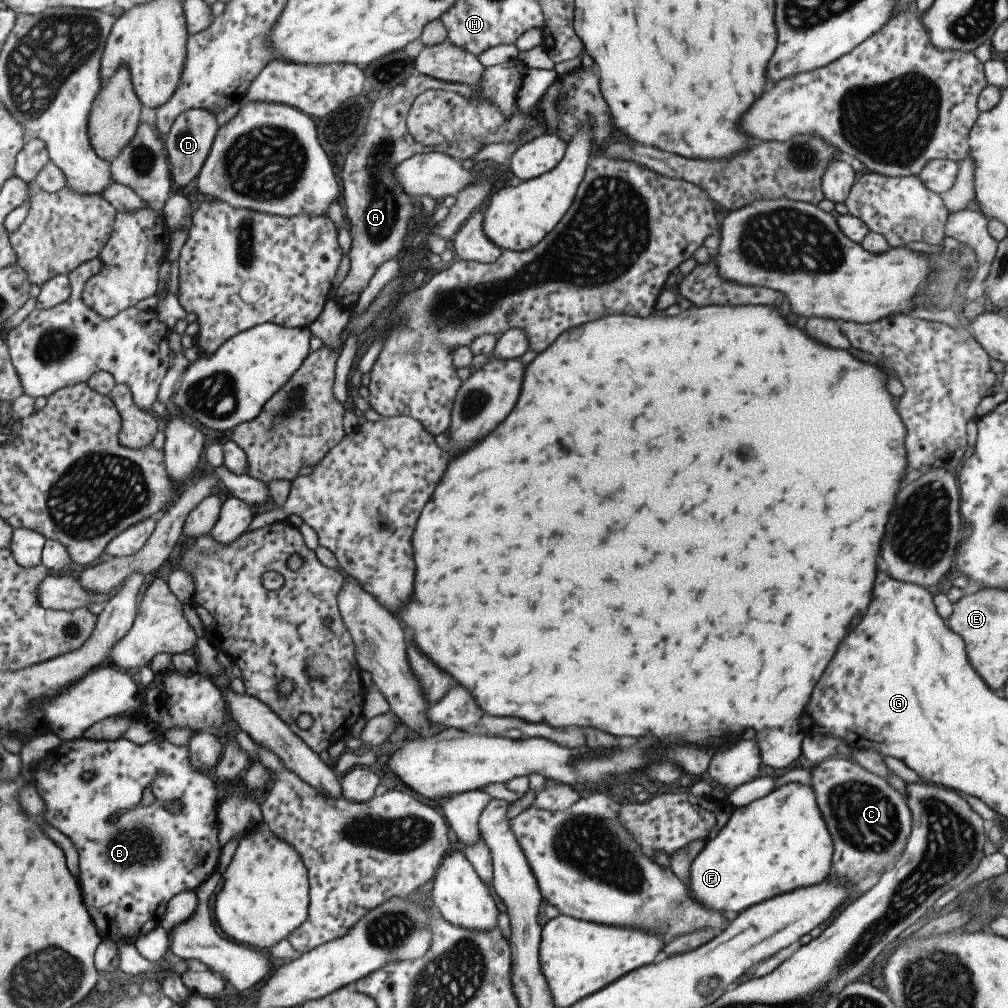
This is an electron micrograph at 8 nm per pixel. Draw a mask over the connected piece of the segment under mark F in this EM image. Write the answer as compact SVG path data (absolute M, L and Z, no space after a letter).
M797 783L783 784L745 806L732 808L717 834L707 840L690 861L686 884L688 896L705 908L738 913L749 905L829 878L831 855L832 842L816 807L811 787Z

